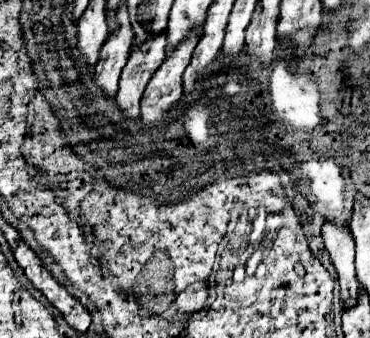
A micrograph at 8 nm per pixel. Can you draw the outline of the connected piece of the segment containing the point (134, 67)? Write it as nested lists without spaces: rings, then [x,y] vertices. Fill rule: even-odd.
[[[161,32],[157,38],[143,42],[141,46],[133,46],[129,60],[123,68],[121,80],[119,80],[119,92],[117,92],[117,102],[121,112],[129,110],[133,118],[139,116],[139,102],[143,96],[145,86],[149,84],[151,76],[155,70],[163,64],[165,60],[165,46],[167,38],[165,32]]]

